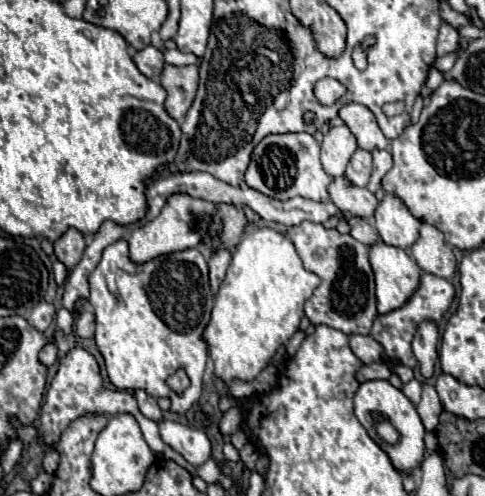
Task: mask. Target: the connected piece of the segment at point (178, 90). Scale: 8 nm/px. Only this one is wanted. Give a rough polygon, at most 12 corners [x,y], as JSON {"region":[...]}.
{"region":[[164,65],[166,111],[182,123],[198,89],[198,67]]}

